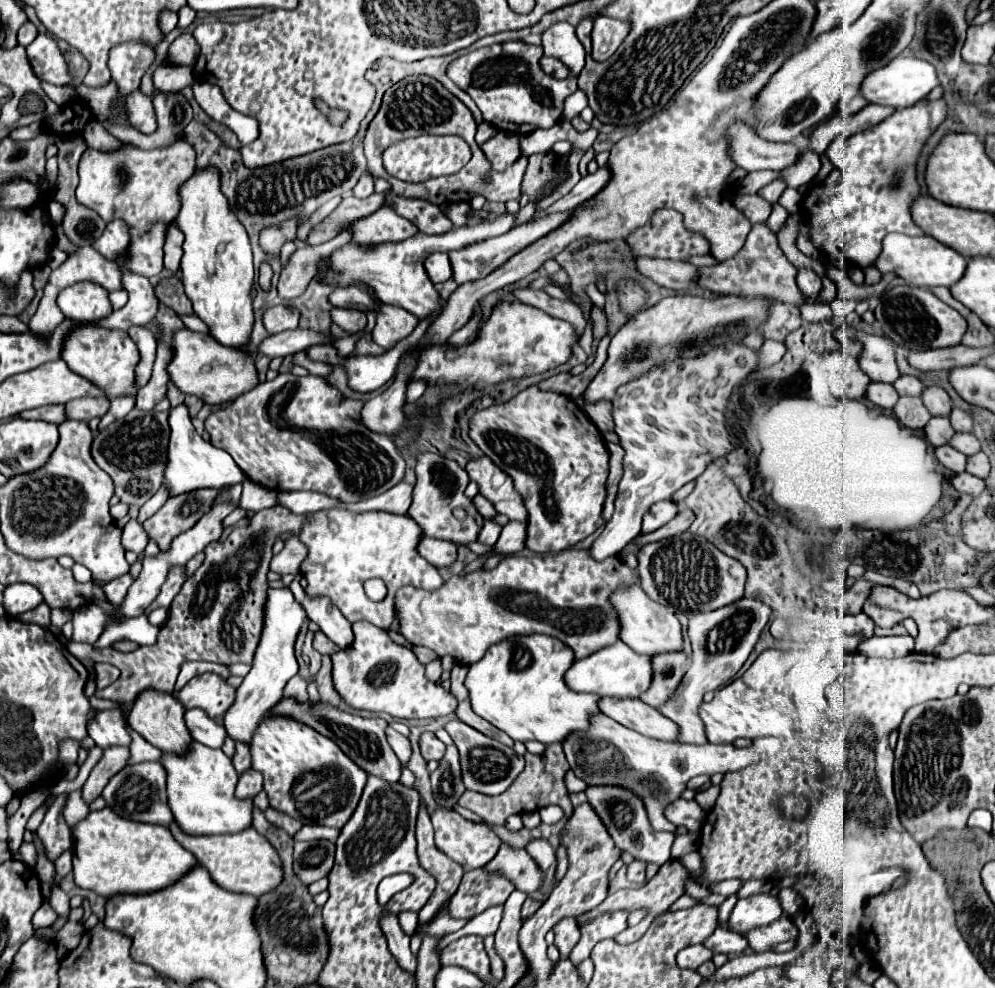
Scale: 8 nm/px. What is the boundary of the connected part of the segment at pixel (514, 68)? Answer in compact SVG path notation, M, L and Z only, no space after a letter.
M504 42L472 50L448 66L448 78L472 96L482 112L482 118L498 130L528 134L540 128L550 128L560 122L564 100L576 92L576 80L556 80L542 72L538 60L540 46L524 42Z

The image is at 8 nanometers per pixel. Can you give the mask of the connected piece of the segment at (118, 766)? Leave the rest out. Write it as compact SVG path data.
M112 746L104 750L104 756L100 758L100 762L92 768L84 788L82 788L82 796L84 800L90 804L96 796L102 794L102 788L108 784L108 780L120 772L130 760L130 750L128 746Z

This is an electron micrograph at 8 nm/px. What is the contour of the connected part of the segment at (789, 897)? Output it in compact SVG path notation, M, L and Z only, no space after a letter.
M782 888L778 900L782 902L782 906L784 906L782 910L786 912L786 916L796 914L802 908L802 904L804 904L804 900L800 898L800 894L796 894L792 888Z

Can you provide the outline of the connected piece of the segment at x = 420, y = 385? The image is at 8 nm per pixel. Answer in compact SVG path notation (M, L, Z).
M412 382L412 384L408 384L408 388L406 388L406 406L414 404L424 394L424 390L426 390L426 382Z

